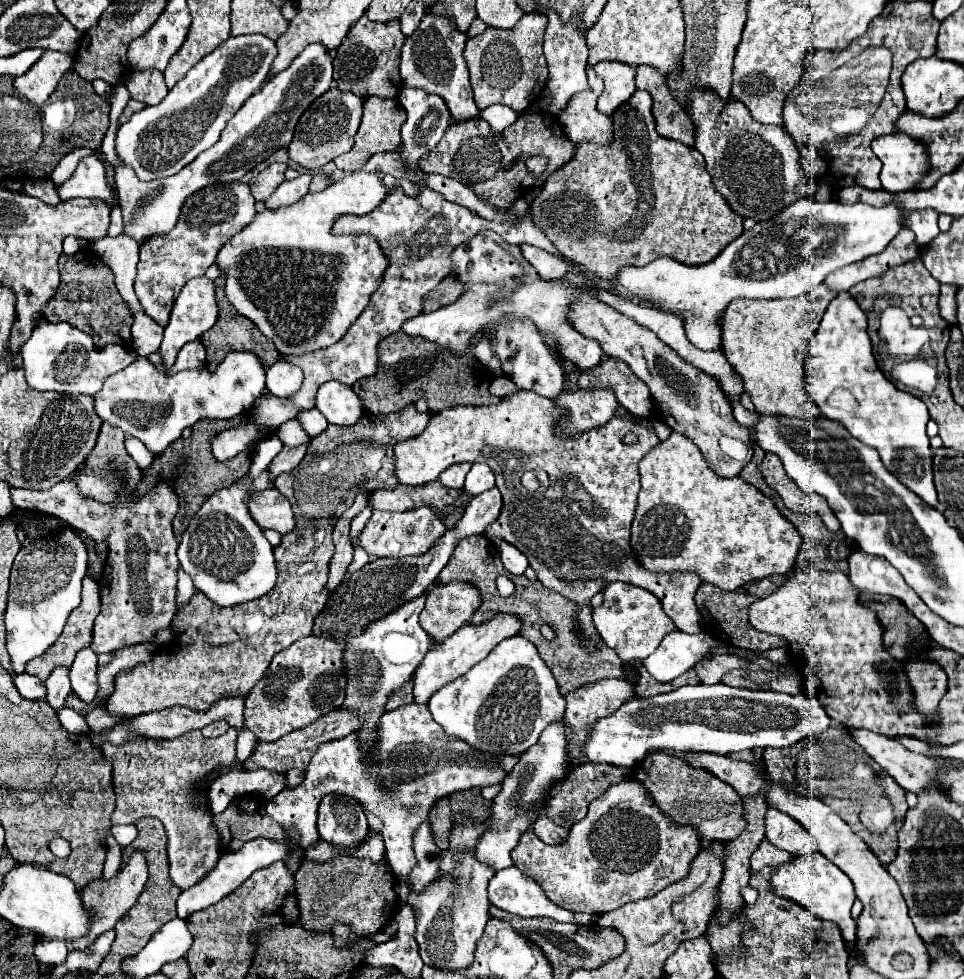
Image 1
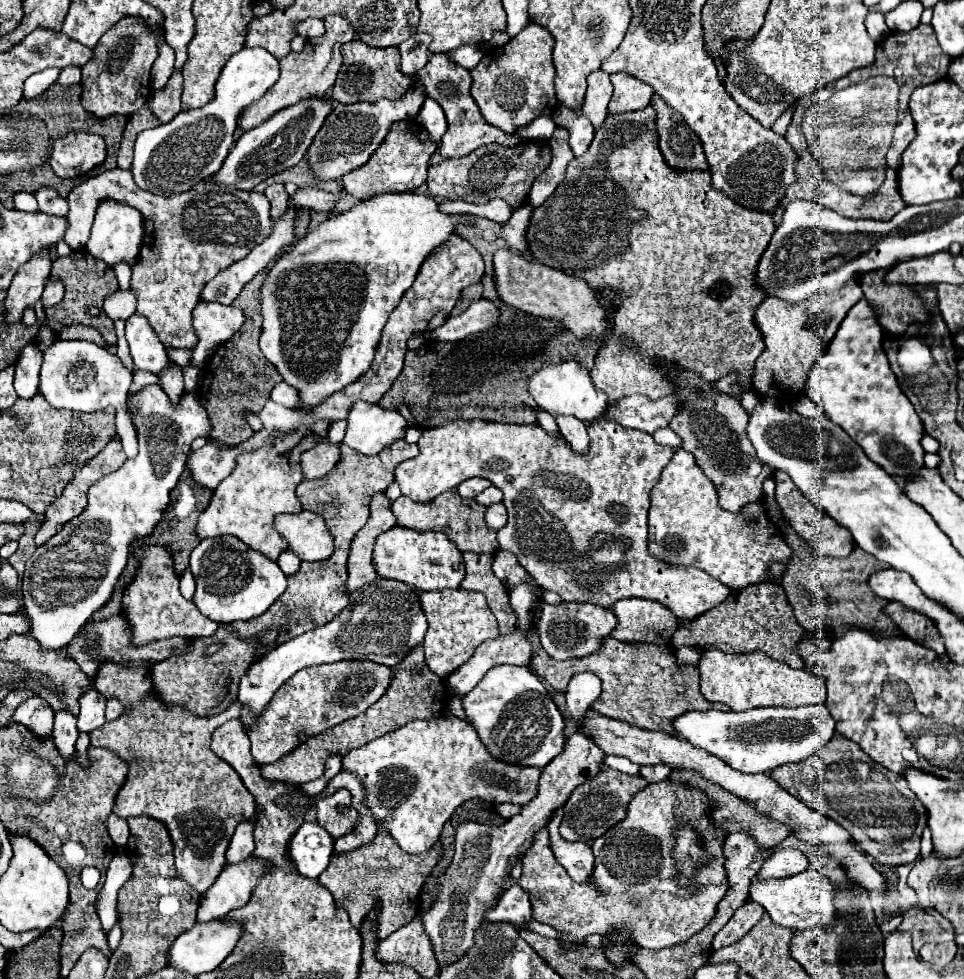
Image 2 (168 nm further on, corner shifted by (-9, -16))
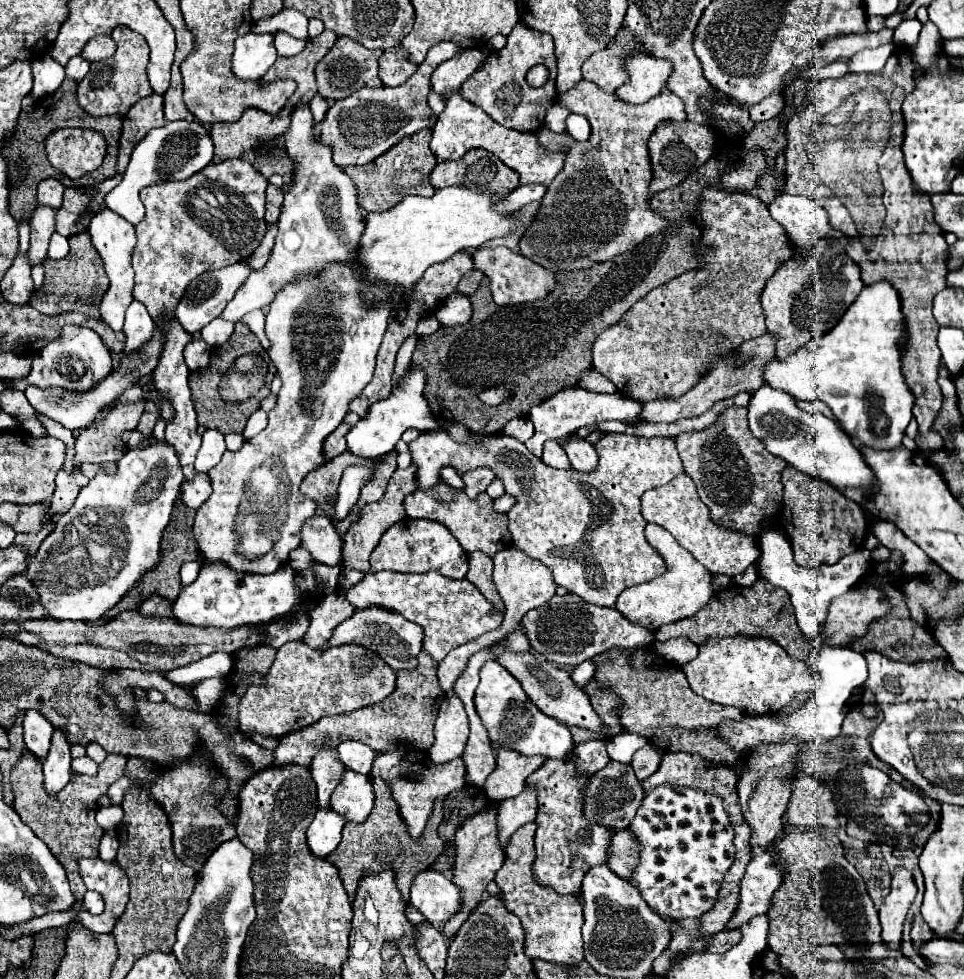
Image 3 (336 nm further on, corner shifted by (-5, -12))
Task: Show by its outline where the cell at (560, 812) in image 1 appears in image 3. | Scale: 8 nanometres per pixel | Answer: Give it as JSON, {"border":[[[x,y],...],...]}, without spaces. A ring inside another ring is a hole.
{"border":[[[610,760],[602,770],[598,770],[596,774],[592,774],[588,778],[588,784],[584,788],[582,812],[584,812],[586,820],[604,824],[604,828],[622,830],[622,828],[628,828],[628,824],[632,822],[632,816],[636,814],[636,808],[642,798],[644,798],[644,790],[640,786],[636,774],[632,772],[632,766]]]}

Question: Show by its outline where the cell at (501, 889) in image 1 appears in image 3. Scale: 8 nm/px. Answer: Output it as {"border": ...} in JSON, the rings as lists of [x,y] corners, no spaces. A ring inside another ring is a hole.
{"border":[[[424,870],[412,882],[410,904],[440,930],[448,916],[460,912],[462,892],[442,872]]]}

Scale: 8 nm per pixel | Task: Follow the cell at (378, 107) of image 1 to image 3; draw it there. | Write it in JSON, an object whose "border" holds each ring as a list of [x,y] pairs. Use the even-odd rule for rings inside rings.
{"border":[[[430,128],[414,132],[400,140],[400,144],[392,146],[392,150],[384,152],[376,160],[364,166],[348,166],[344,172],[352,178],[358,190],[358,204],[368,212],[382,212],[392,208],[402,196],[416,194],[416,196],[432,196],[434,186],[430,184],[428,176],[436,166],[436,156],[430,150]]]}

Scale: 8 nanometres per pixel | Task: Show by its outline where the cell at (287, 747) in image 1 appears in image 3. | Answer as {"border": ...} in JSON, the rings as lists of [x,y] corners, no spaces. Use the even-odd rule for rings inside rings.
{"border":[[[422,650],[418,656],[418,666],[412,672],[396,672],[396,688],[388,700],[360,708],[352,714],[326,716],[308,728],[280,738],[274,750],[274,766],[300,764],[310,768],[312,756],[316,756],[320,748],[336,748],[344,740],[362,742],[376,752],[386,752],[392,742],[412,742],[414,748],[428,750],[434,742],[436,712],[442,704],[442,688],[436,678],[436,666],[438,664],[428,656],[428,652]]]}

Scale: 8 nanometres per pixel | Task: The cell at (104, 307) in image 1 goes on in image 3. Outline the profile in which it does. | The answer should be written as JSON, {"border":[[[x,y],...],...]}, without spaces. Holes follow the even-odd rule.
{"border":[[[88,232],[74,234],[68,240],[70,240],[70,252],[68,252],[68,256],[64,256],[62,260],[46,260],[42,264],[44,270],[46,270],[44,288],[40,292],[32,294],[30,306],[36,308],[42,314],[64,314],[68,310],[76,310],[76,312],[84,314],[84,308],[90,308],[90,302],[92,302],[94,306],[88,310],[88,316],[92,316],[94,320],[98,320],[100,318],[98,302],[100,302],[102,294],[108,288],[108,278],[106,278],[100,254],[92,246]]]}

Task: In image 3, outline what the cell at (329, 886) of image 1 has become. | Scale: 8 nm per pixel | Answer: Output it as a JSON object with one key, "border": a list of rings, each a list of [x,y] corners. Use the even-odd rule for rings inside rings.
{"border":[[[374,778],[372,784],[374,784],[374,794],[376,794],[372,814],[368,816],[368,820],[364,824],[346,824],[344,832],[342,832],[342,842],[326,860],[338,868],[340,880],[342,880],[346,892],[350,894],[350,898],[356,894],[358,882],[360,882],[360,878],[364,878],[364,874],[392,870],[396,874],[396,878],[394,878],[396,886],[398,886],[402,898],[408,902],[408,892],[410,892],[412,880],[416,878],[416,872],[428,870],[432,866],[432,862],[444,852],[444,842],[440,840],[440,836],[436,832],[436,828],[442,820],[442,798],[436,800],[436,804],[434,804],[434,814],[428,820],[428,826],[424,828],[424,836],[420,840],[412,840],[404,832],[406,826],[398,814],[398,806],[396,806],[394,798],[390,796],[388,784],[380,778]]]}

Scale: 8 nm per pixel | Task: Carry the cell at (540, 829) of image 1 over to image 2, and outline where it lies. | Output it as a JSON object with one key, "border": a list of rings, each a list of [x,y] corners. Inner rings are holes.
{"border":[[[562,806],[552,812],[550,820],[548,820],[548,832],[550,832],[550,842],[552,842],[552,852],[556,856],[556,860],[566,868],[568,876],[578,882],[578,884],[590,884],[592,878],[592,870],[594,870],[594,854],[590,850],[590,846],[586,846],[584,842],[566,842],[560,834],[558,834],[558,826],[564,818],[564,810]]]}

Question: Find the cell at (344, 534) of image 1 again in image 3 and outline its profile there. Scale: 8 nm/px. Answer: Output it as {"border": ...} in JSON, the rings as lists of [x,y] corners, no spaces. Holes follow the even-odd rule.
{"border":[[[408,466],[406,470],[396,470],[394,476],[390,478],[388,486],[386,486],[386,492],[384,496],[378,500],[378,502],[372,502],[368,504],[364,510],[362,510],[362,516],[358,518],[358,522],[354,526],[350,526],[350,530],[346,532],[346,538],[344,538],[344,568],[350,568],[350,570],[358,570],[362,574],[368,574],[370,572],[370,554],[372,550],[376,548],[380,536],[396,522],[400,522],[406,514],[404,514],[404,508],[402,508],[402,500],[406,494],[414,492],[416,486],[414,486],[414,468]]]}

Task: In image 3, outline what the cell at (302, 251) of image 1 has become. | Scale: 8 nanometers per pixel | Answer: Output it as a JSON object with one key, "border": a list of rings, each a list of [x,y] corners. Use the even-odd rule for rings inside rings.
{"border":[[[450,186],[436,190],[434,196],[404,196],[396,206],[384,212],[368,212],[364,220],[364,232],[356,248],[356,264],[332,264],[324,276],[312,276],[312,280],[300,280],[300,284],[286,284],[272,302],[266,314],[264,334],[270,340],[266,354],[274,362],[282,388],[278,392],[278,404],[268,412],[268,426],[238,452],[226,450],[222,460],[208,472],[212,482],[210,498],[198,508],[192,534],[198,542],[204,560],[222,560],[236,568],[238,572],[276,572],[286,560],[288,552],[300,546],[298,530],[308,516],[316,514],[314,500],[300,494],[298,486],[302,478],[322,466],[326,460],[322,456],[324,438],[340,426],[342,418],[348,414],[348,402],[354,400],[364,386],[372,380],[376,352],[380,348],[382,336],[388,328],[388,320],[396,304],[402,302],[414,284],[420,280],[424,270],[436,262],[448,260],[452,254],[464,248],[478,248],[482,242],[506,236],[514,230],[512,216],[500,216],[492,212],[492,202],[500,198],[498,194],[480,194],[466,188]],[[368,282],[380,290],[390,292],[384,304],[368,306],[364,304],[364,294],[360,284]]]}

